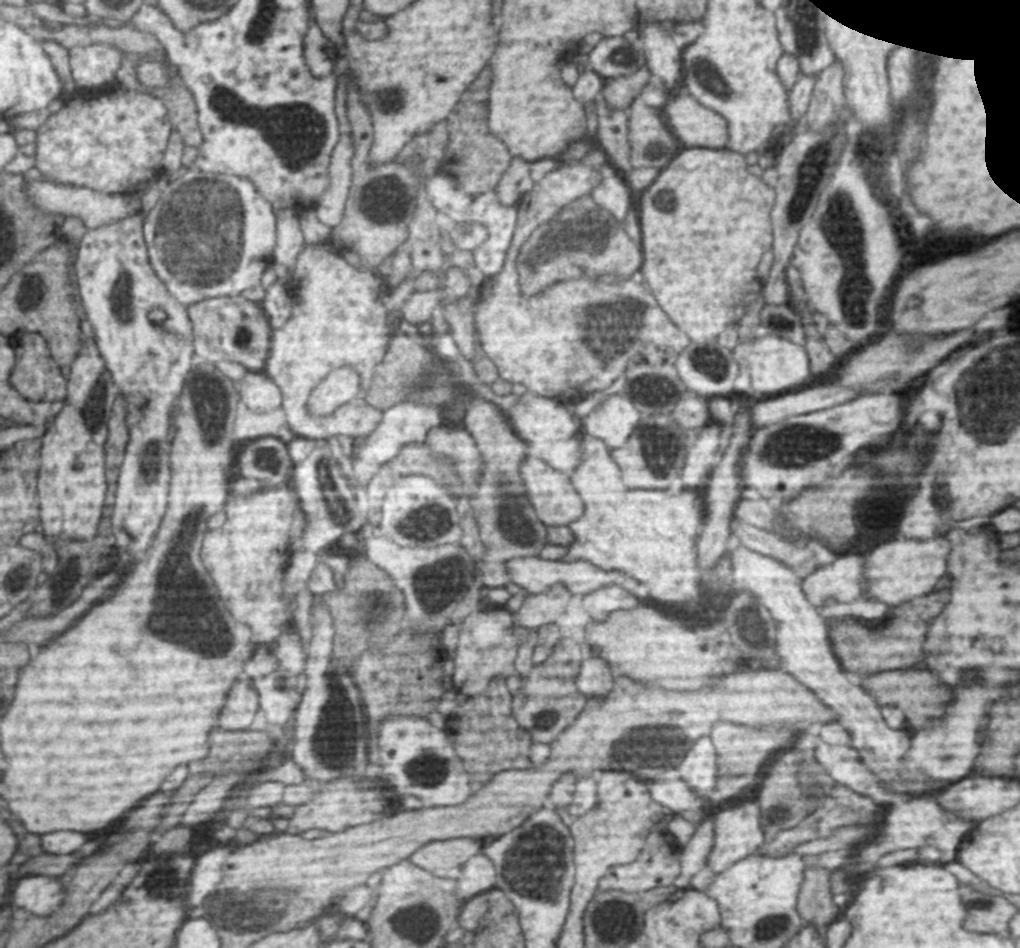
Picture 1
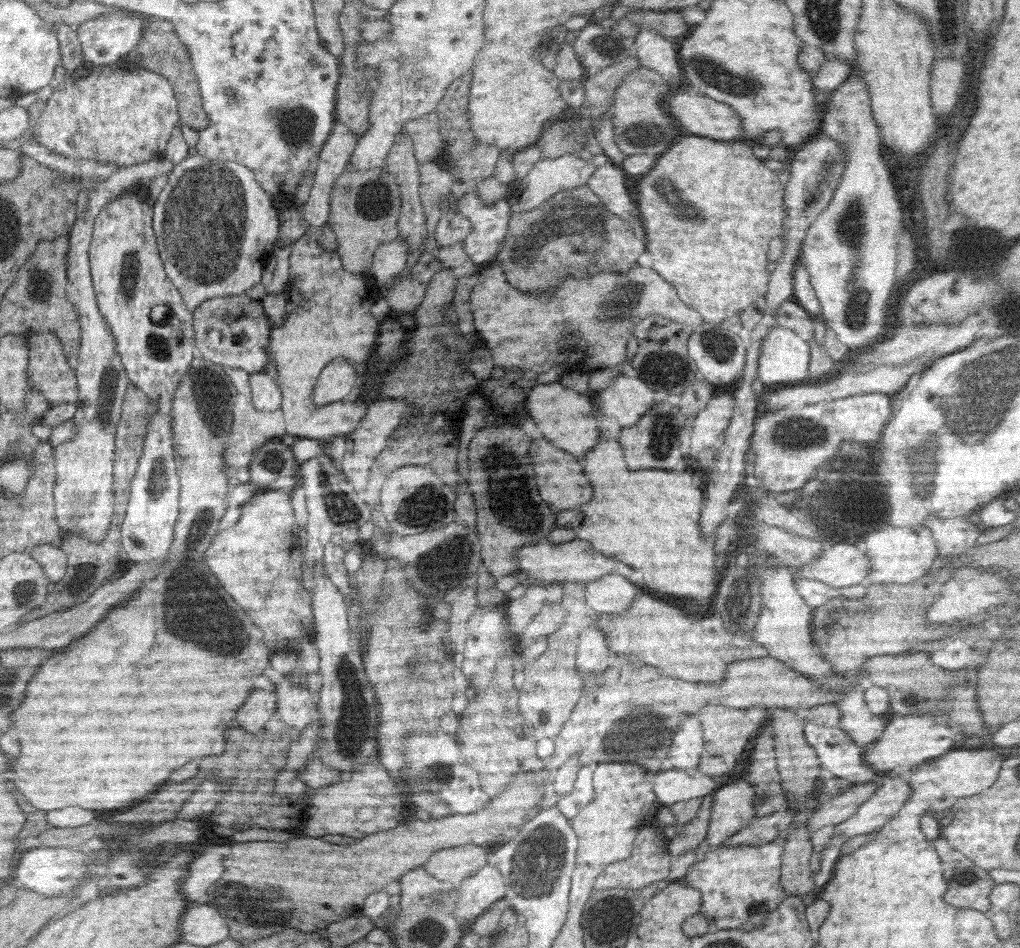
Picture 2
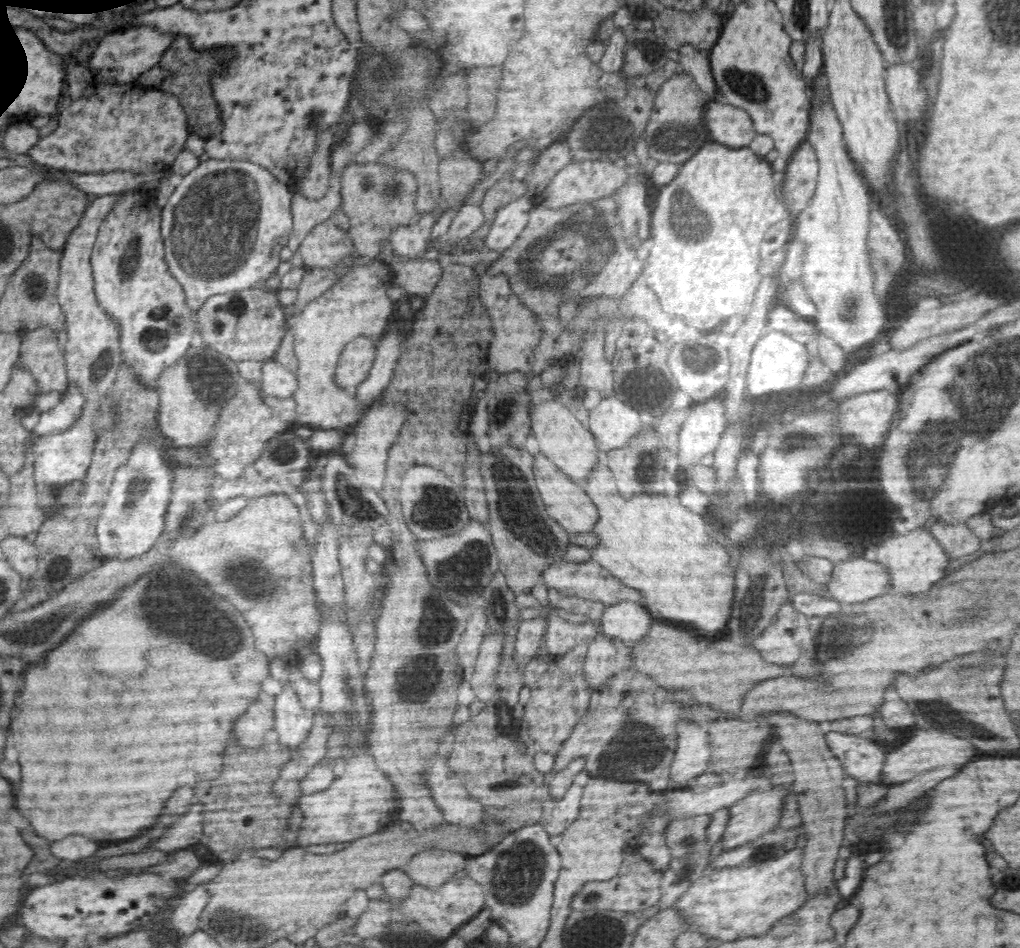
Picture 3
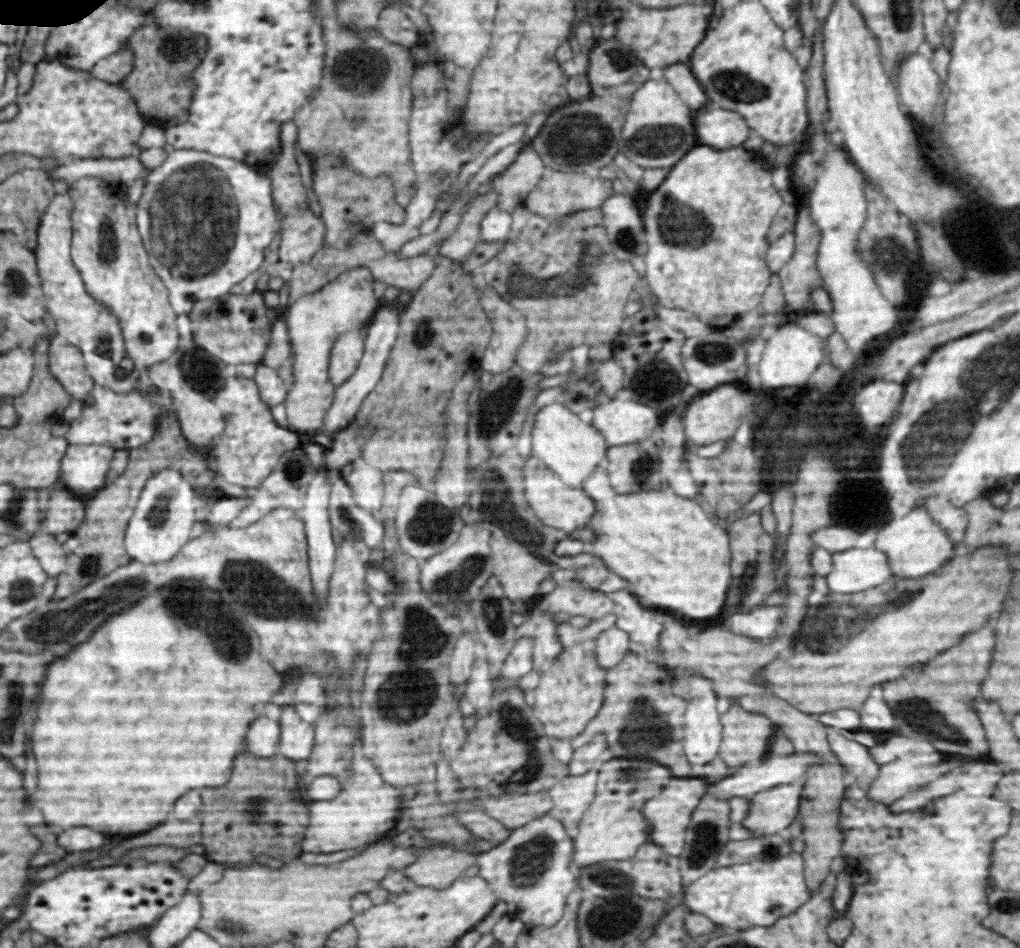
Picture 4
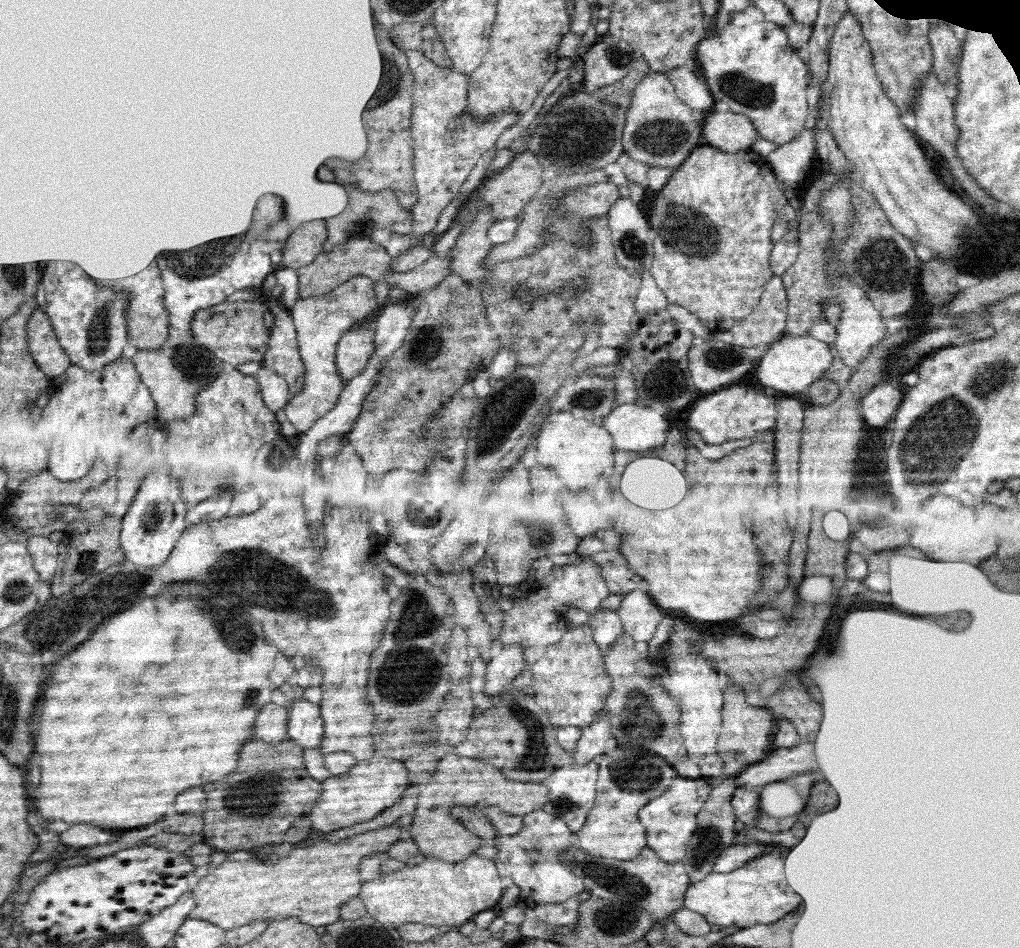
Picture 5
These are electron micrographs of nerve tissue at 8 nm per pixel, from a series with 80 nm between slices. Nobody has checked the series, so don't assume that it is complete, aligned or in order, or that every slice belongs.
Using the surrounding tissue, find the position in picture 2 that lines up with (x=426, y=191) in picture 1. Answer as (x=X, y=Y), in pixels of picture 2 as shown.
(x=414, y=190)

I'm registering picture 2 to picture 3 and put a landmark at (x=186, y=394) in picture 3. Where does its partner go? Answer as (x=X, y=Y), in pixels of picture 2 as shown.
(x=190, y=402)

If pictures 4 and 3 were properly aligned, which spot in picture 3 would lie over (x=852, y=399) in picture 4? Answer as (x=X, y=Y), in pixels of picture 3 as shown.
(x=847, y=407)

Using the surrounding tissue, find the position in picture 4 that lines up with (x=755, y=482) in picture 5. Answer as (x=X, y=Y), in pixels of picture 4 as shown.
(x=752, y=478)

